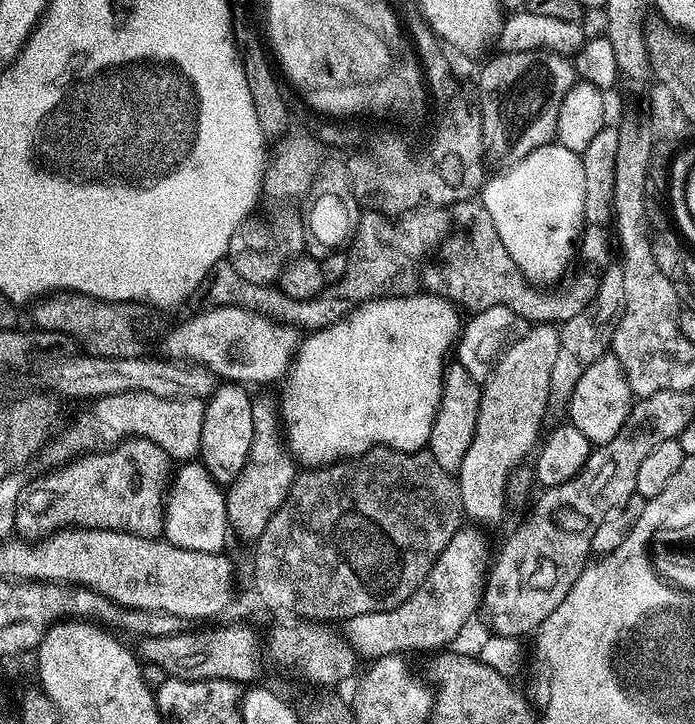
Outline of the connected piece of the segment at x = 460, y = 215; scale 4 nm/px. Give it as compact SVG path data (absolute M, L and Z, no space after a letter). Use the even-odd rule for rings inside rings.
M479 199L464 200L452 214L450 212L450 231L440 240L439 250L436 260L423 265L423 287L425 284L428 287L425 289L431 295L445 296L463 309L469 308L472 314L501 304L521 321L561 325L578 314L593 297L594 280L588 276L578 277L565 292L557 296L529 284L518 270L514 258L510 258L506 246L502 246L502 238L498 238L498 230Z

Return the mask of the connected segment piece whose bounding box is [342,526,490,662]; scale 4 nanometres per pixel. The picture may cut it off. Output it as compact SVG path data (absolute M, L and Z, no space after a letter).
M462 526L454 534L454 538L450 538L450 542L446 542L446 550L442 550L438 554L436 562L438 566L432 569L420 588L414 590L414 594L410 594L410 598L406 598L406 602L402 602L390 610L358 614L343 621L342 636L357 657L365 656L365 661L371 662L383 656L399 656L409 654L408 652L435 653L437 650L451 645L448 643L467 626L468 619L474 614L477 615L480 600L484 596L484 582L490 567L487 538L476 528Z

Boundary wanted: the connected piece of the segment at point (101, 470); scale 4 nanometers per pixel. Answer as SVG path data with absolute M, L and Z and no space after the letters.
M129 438L114 448L81 455L52 471L56 472L50 473L45 480L38 481L33 492L25 491L21 495L16 513L17 525L28 524L30 531L44 532L43 534L55 533L65 526L110 528L118 532L153 538L163 533L166 493L170 488L174 464L166 450L162 450L162 446L149 440Z

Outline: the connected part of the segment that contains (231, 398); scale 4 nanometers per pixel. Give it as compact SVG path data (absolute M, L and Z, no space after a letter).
M224 382L212 390L204 405L198 460L221 486L232 484L234 478L238 478L250 454L250 442L254 438L254 414L253 397L248 396L248 392L249 389L243 384Z

